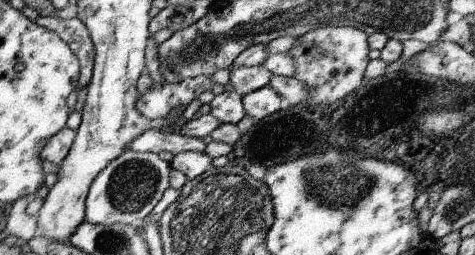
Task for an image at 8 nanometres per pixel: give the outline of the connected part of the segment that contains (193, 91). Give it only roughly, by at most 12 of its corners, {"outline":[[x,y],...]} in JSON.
{"outline":[[201,75],[180,84],[153,83],[137,100],[142,115],[161,118],[177,104],[226,87]]}

